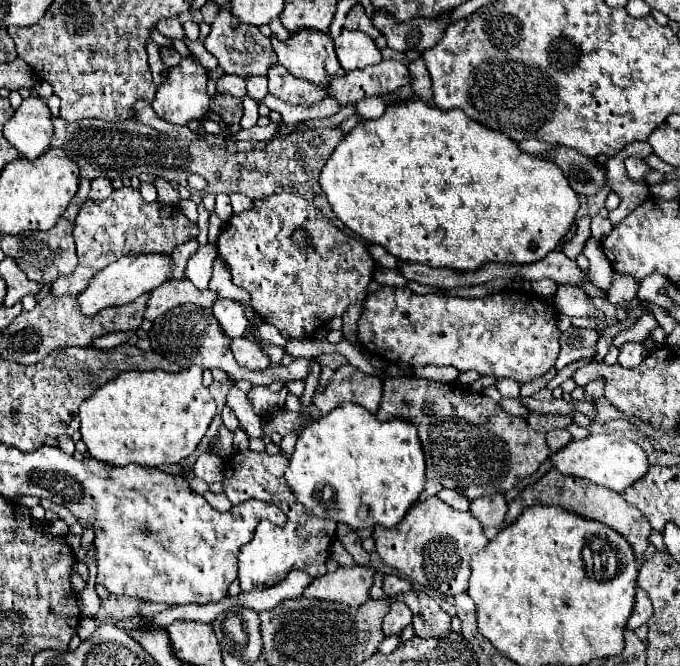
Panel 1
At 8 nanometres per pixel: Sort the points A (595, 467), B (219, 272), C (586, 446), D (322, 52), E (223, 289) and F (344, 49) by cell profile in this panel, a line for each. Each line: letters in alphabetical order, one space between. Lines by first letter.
A C
B E
D
F

